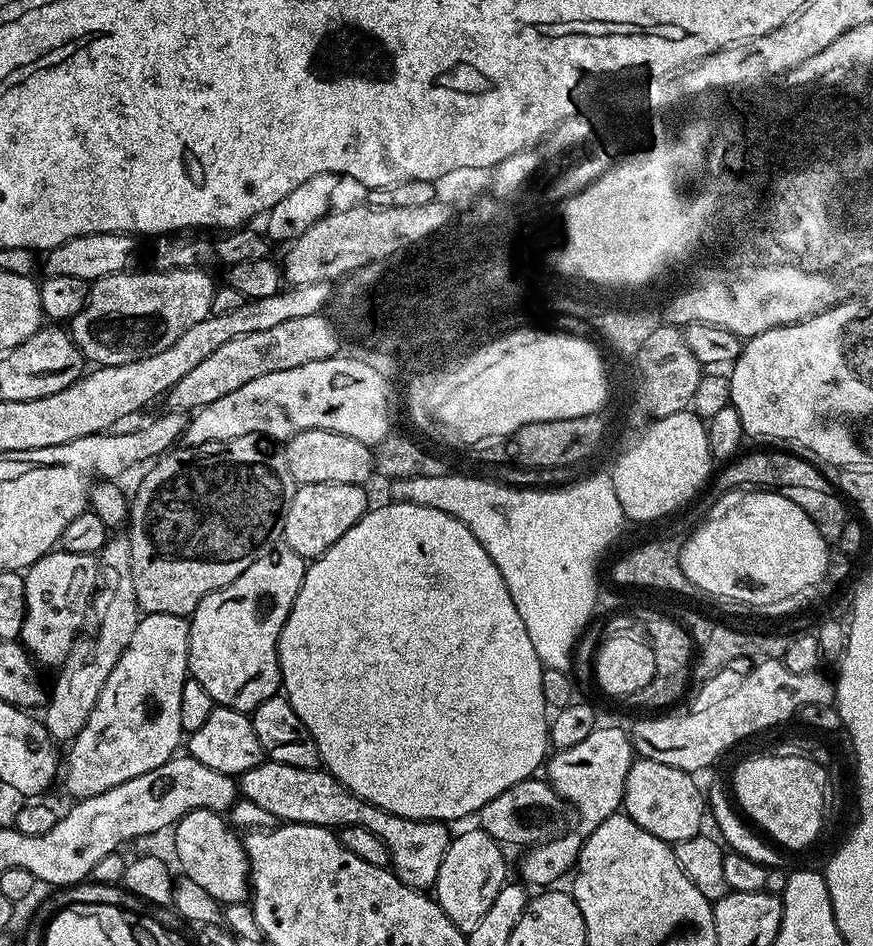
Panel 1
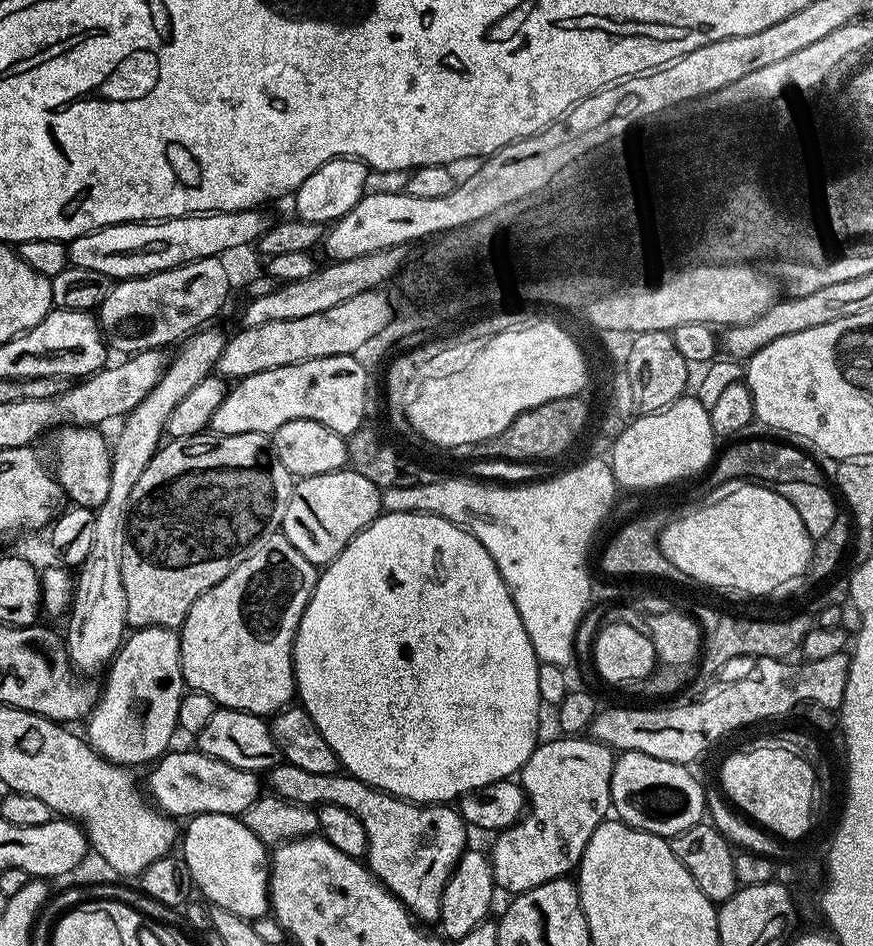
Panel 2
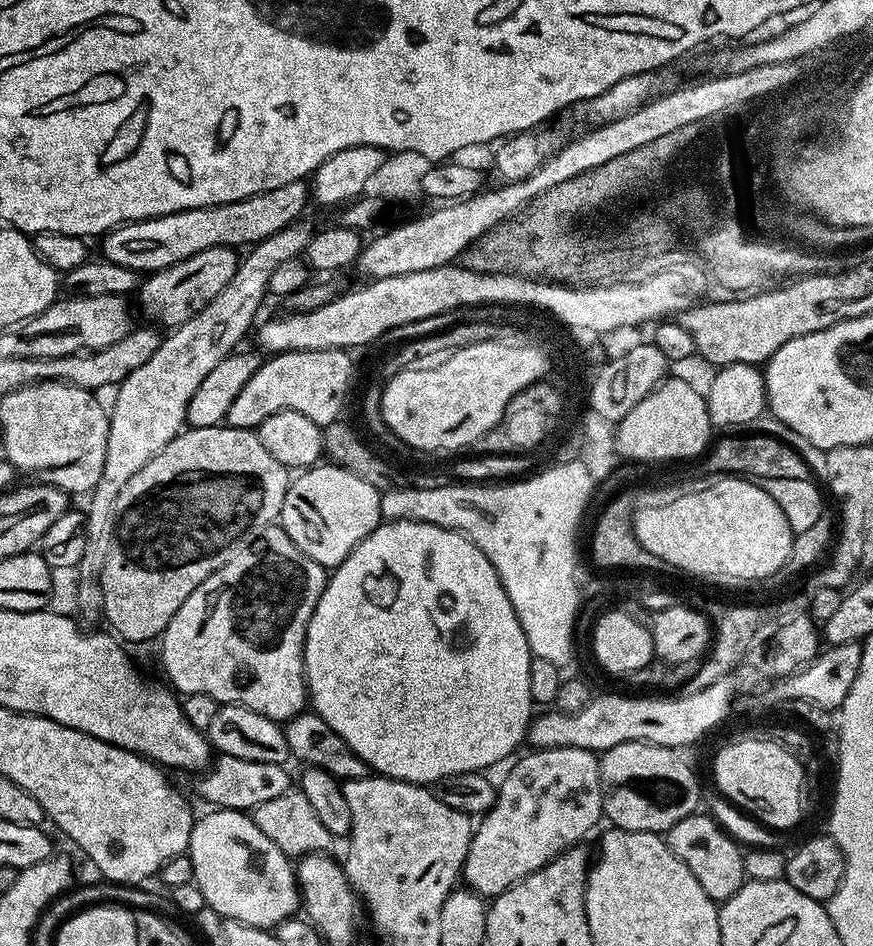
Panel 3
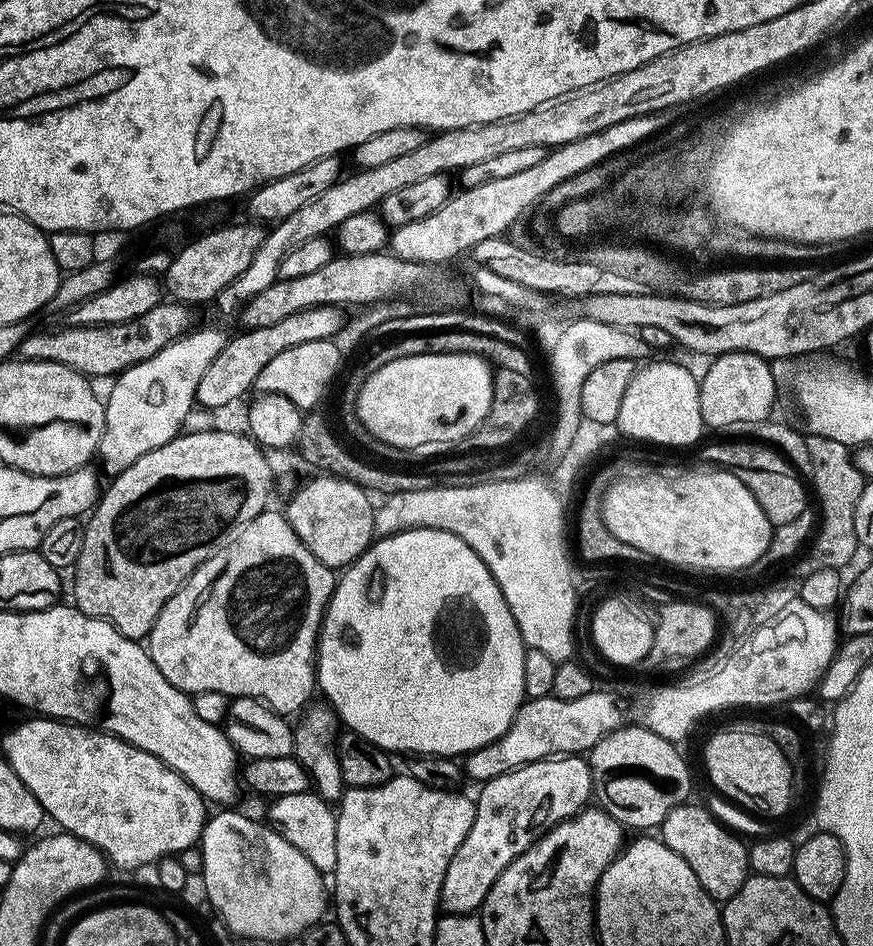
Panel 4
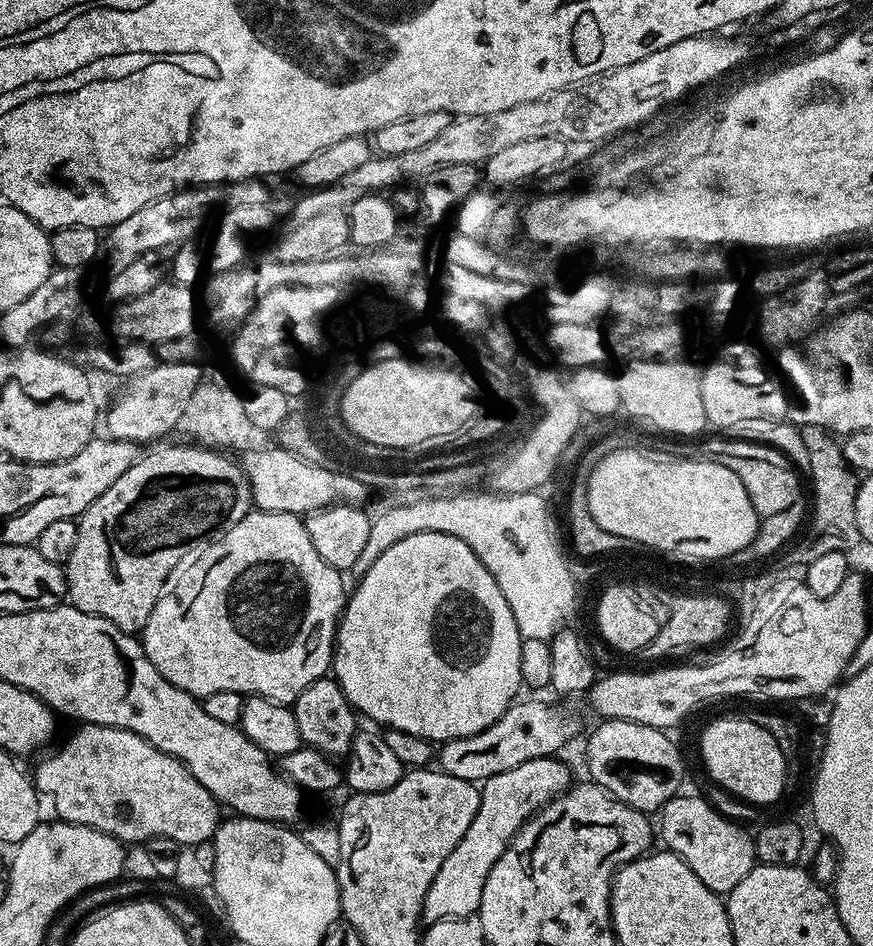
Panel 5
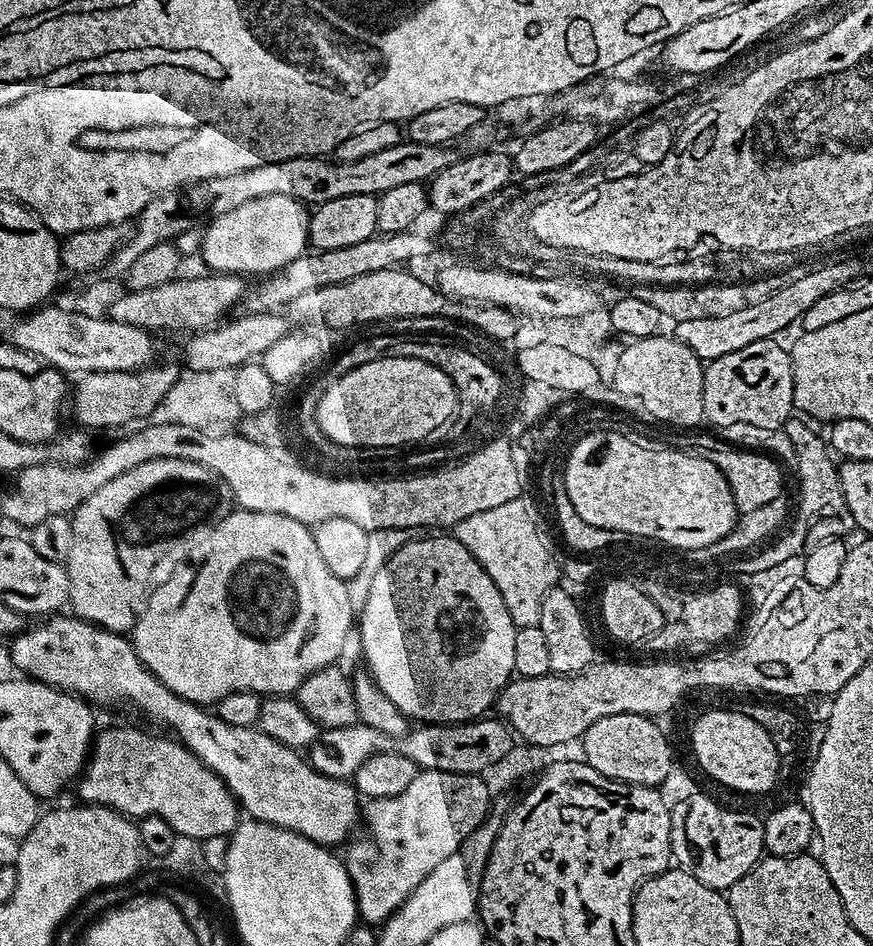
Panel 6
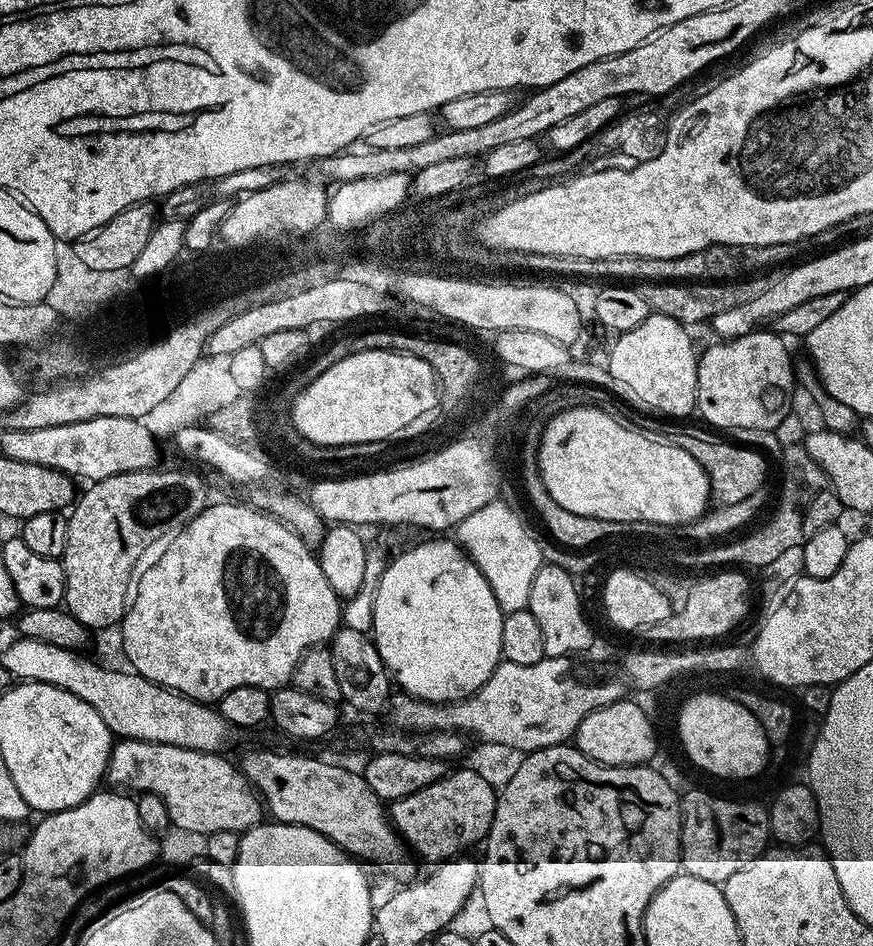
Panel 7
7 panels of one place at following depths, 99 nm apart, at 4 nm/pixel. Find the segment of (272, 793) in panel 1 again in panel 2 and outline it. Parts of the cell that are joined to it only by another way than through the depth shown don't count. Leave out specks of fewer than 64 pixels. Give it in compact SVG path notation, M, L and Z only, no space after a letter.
M287 762L277 763L276 767L267 773L267 779L272 783L271 791L284 800L307 806L333 804L350 810L350 814L354 814L358 822L366 826L366 838L368 839L366 863L369 870L408 907L408 911L417 921L439 921L442 890L446 886L448 875L469 847L470 829L455 807L448 804L412 804L408 800L399 800L396 796L379 792L377 788L372 788L366 782L356 780L350 775L310 774L306 770L294 771L292 765Z

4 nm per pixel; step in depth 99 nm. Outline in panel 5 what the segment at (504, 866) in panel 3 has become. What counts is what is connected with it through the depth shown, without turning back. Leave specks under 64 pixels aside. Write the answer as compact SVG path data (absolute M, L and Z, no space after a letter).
M543 756L522 762L522 766L514 766L514 770L494 774L483 781L478 814L474 814L470 830L466 830L466 834L462 834L462 842L450 850L446 862L442 862L442 870L434 874L434 882L430 882L430 890L426 890L423 923L429 925L439 920L477 915L482 902L482 886L486 886L486 878L490 870L494 870L494 862L502 858L516 831L560 793L568 791L573 780L571 770L560 758Z

